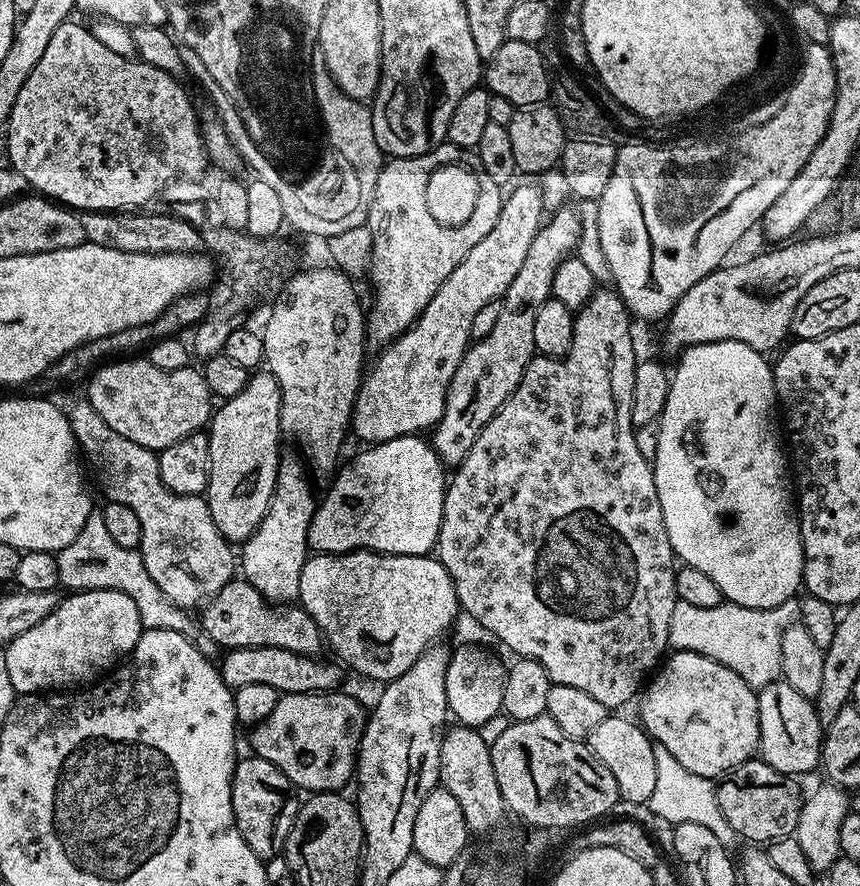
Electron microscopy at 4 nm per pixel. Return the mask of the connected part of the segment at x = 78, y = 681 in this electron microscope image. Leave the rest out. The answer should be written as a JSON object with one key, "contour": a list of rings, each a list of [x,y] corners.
{"contour":[[[116,589],[73,591],[61,599],[59,606],[38,626],[30,626],[26,634],[18,634],[6,646],[6,670],[17,694],[48,694],[53,690],[76,690],[91,685],[112,671],[134,650],[142,627],[138,609],[129,595]]]}

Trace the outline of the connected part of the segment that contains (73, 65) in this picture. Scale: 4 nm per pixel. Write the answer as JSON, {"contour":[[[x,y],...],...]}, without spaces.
{"contour":[[[69,22],[58,26],[46,51],[42,53],[38,66],[30,70],[30,78],[26,78],[26,86],[18,93],[18,102],[14,102],[14,110],[8,116],[6,131],[8,131],[8,160],[7,163],[26,178],[29,189],[35,190],[42,197],[47,197],[53,202],[59,202],[72,210],[85,212],[110,213],[117,210],[140,210],[151,202],[155,196],[159,197],[169,184],[176,180],[196,180],[204,172],[204,167],[209,167],[208,151],[204,149],[204,134],[202,120],[196,116],[196,108],[192,105],[192,96],[179,84],[177,77],[166,70],[158,70],[158,66],[144,64],[139,58],[114,54],[94,38],[94,34],[84,25]]]}

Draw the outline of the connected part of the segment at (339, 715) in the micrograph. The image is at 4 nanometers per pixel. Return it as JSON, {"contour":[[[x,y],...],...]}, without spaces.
{"contour":[[[344,690],[331,692],[285,692],[281,695],[278,706],[266,714],[262,722],[251,729],[252,748],[255,755],[266,758],[266,762],[274,762],[286,778],[295,784],[297,789],[308,794],[322,792],[340,792],[343,784],[353,779],[356,770],[356,752],[360,748],[360,739],[366,723],[366,708],[352,696],[347,696]]]}

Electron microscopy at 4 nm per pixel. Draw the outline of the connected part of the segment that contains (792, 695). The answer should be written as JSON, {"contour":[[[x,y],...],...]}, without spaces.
{"contour":[[[782,678],[770,682],[759,689],[758,722],[760,723],[759,759],[764,760],[774,770],[793,778],[801,778],[807,772],[821,767],[820,745],[822,743],[822,725],[813,701],[807,700],[794,686]]]}

